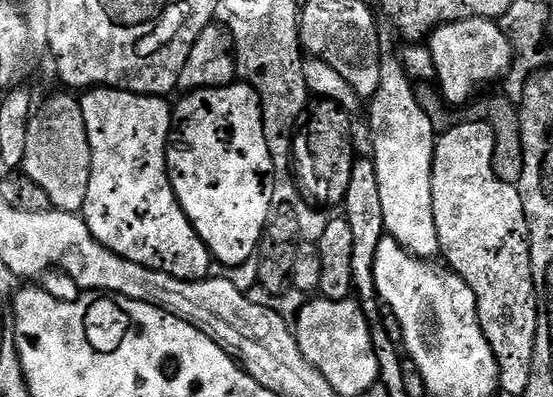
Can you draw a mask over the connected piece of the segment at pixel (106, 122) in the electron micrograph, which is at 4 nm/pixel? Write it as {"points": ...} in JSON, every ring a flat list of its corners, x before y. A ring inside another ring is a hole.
{"points":[[103,87,81,92,78,100,82,107,82,119,86,119,86,135,90,139,92,156,90,187,86,187,82,216,94,239,119,257,147,269,162,271,174,279,205,280,213,272,214,258,182,211,172,189,172,181,168,178,168,136,172,133,173,106,167,105,164,102,167,100,160,95]]}

